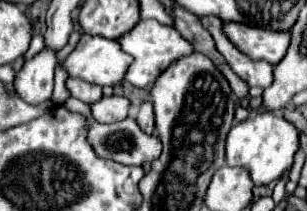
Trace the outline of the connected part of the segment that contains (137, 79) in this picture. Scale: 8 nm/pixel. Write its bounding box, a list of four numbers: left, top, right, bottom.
[119,19,193,87]

